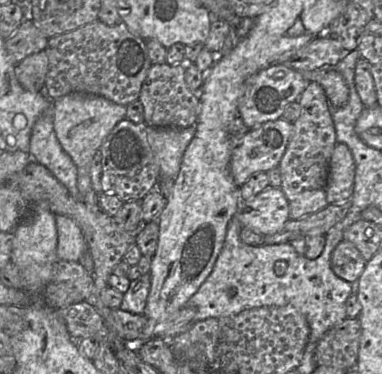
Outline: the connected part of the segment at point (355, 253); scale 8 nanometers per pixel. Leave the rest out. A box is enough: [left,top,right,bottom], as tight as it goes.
[331,241,366,284]

